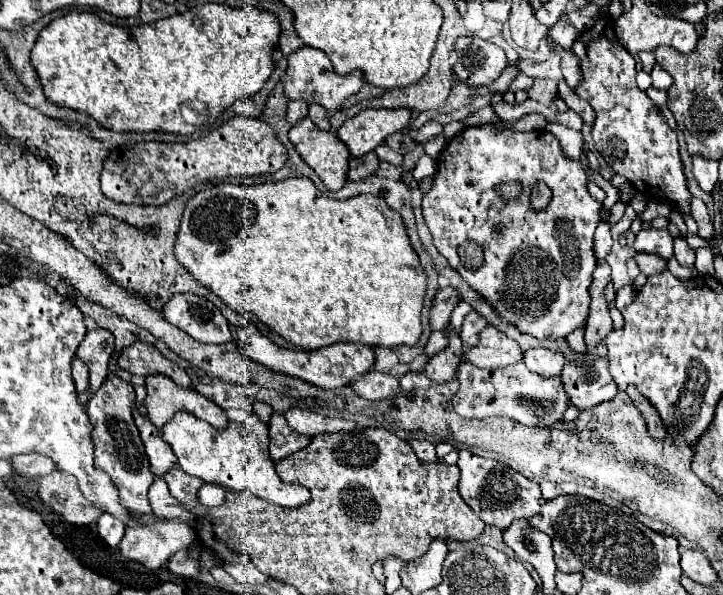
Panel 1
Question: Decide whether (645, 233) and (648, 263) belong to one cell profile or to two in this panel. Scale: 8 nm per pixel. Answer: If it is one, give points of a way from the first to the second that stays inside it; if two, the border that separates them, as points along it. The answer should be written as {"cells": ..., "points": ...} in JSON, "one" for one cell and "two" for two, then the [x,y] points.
{"cells":"two","points":[[637,253],[654,254],[654,256],[659,256],[660,258],[663,258],[667,261]]}

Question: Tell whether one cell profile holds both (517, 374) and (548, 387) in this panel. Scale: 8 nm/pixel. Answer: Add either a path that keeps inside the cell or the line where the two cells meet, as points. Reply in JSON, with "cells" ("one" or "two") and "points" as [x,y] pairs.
{"cells":"one","points":[[533,383]]}

